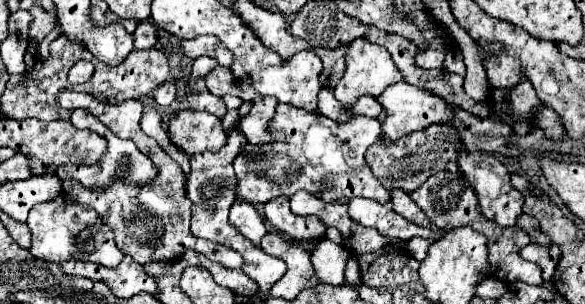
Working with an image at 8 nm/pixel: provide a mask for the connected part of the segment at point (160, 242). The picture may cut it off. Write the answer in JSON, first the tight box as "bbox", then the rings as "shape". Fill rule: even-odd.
{"bbox":[59,90,243,268],"shape":[[[63,90],[59,94],[59,106],[69,108],[69,110],[75,110],[75,108],[89,110],[105,126],[109,126],[117,136],[121,136],[125,140],[133,140],[137,144],[137,148],[153,160],[153,164],[157,168],[157,178],[153,184],[145,184],[145,186],[129,186],[121,178],[117,178],[113,184],[109,184],[105,188],[95,188],[95,190],[85,188],[77,180],[65,180],[63,182],[63,192],[69,198],[73,198],[75,202],[81,202],[83,206],[97,210],[101,220],[115,232],[115,242],[123,254],[129,254],[139,264],[145,264],[149,260],[169,262],[169,260],[177,258],[177,254],[183,254],[185,250],[191,248],[195,252],[205,254],[209,260],[223,264],[225,268],[241,268],[241,264],[243,264],[241,254],[237,254],[229,246],[215,244],[215,242],[203,240],[203,238],[195,238],[191,234],[191,230],[189,230],[191,202],[189,202],[187,192],[185,192],[185,174],[183,174],[181,166],[173,158],[169,158],[153,142],[153,138],[149,138],[141,130],[141,126],[139,126],[139,120],[143,114],[143,102],[141,100],[125,100],[121,104],[107,104],[107,102],[95,100],[87,92]]]}

